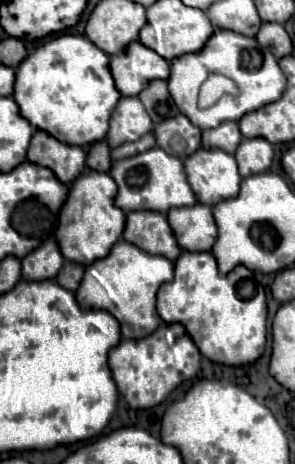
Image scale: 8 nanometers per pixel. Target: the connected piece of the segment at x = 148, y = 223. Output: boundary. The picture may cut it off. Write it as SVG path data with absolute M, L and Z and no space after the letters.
M158 211L126 213L124 239L132 241L132 245L140 245L140 249L148 253L164 253L164 257L172 257L172 261L180 255L166 215Z

